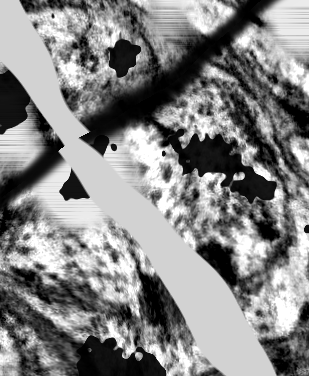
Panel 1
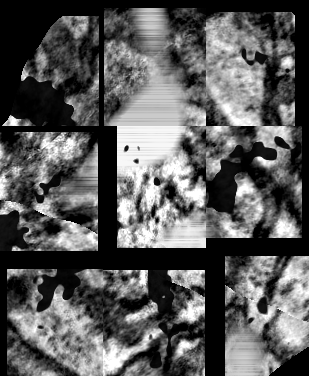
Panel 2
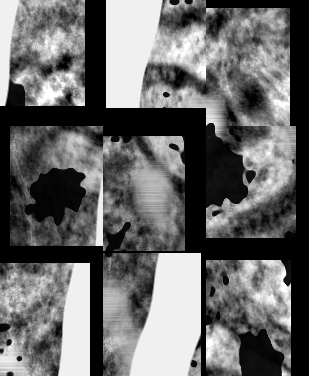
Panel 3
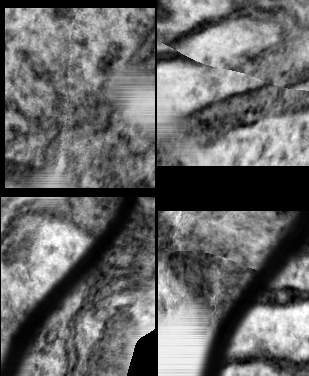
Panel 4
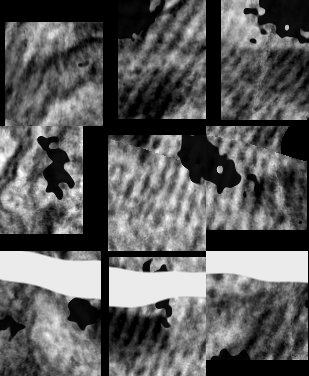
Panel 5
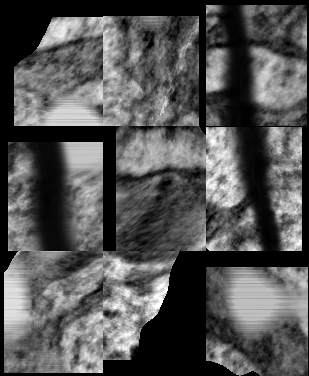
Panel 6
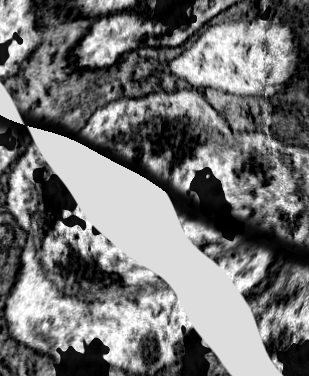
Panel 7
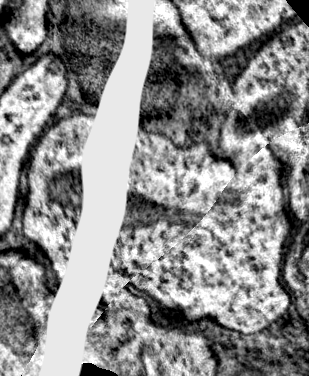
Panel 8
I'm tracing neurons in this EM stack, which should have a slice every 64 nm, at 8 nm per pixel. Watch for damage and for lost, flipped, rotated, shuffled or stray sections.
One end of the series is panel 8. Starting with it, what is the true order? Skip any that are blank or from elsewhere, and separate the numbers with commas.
8, 6, 4, 3, 2, 7, 5, 1

